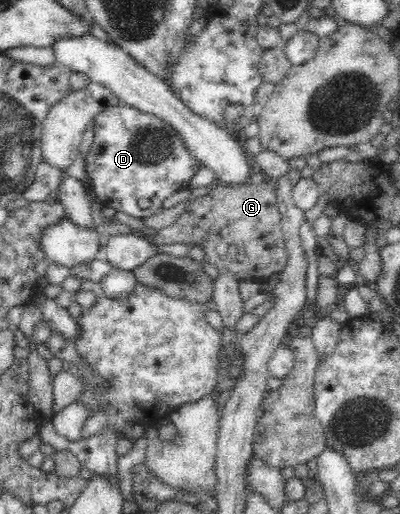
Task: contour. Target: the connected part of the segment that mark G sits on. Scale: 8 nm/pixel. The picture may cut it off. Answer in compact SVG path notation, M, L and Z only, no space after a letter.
M250 171L242 184L224 182L207 194L187 200L180 216L171 225L158 230L152 242L157 249L177 243L198 245L204 251L204 263L215 267L219 274L230 272L240 280L261 281L280 274L290 258L274 180L264 171Z

